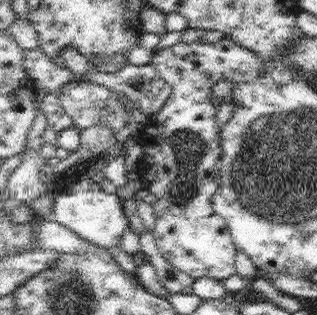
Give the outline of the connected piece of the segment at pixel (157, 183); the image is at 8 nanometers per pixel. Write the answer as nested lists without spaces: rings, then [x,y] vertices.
[[[226,36],[216,43],[207,43],[203,39],[199,39],[192,43],[177,43],[173,46],[166,47],[163,49],[157,50],[155,56],[152,60],[155,68],[159,71],[159,74],[165,79],[168,80],[173,86],[173,92],[171,99],[165,105],[165,108],[158,115],[149,116],[147,121],[147,140],[149,144],[145,144],[146,154],[141,160],[143,164],[139,165],[139,169],[143,172],[144,177],[148,180],[148,188],[151,192],[159,197],[159,200],[153,204],[154,214],[156,216],[156,227],[153,230],[155,235],[156,242],[159,250],[162,252],[164,258],[174,265],[176,268],[185,271],[191,277],[195,279],[200,279],[203,277],[215,277],[218,279],[227,280],[233,275],[237,275],[237,249],[238,246],[233,238],[233,233],[229,228],[229,223],[224,216],[217,213],[214,207],[214,196],[218,194],[220,188],[222,187],[222,158],[223,158],[223,147],[222,147],[222,132],[220,130],[219,124],[219,106],[215,105],[211,96],[213,96],[213,89],[215,85],[220,80],[228,80],[233,84],[254,84],[256,80],[260,77],[260,74],[266,69],[264,68],[264,58],[261,58],[254,50],[243,46],[242,44],[237,44],[237,41],[232,36]]]

